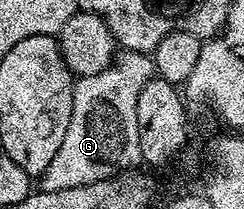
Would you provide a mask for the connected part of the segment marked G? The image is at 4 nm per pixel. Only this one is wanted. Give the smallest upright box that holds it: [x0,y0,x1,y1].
[41,51,155,190]

